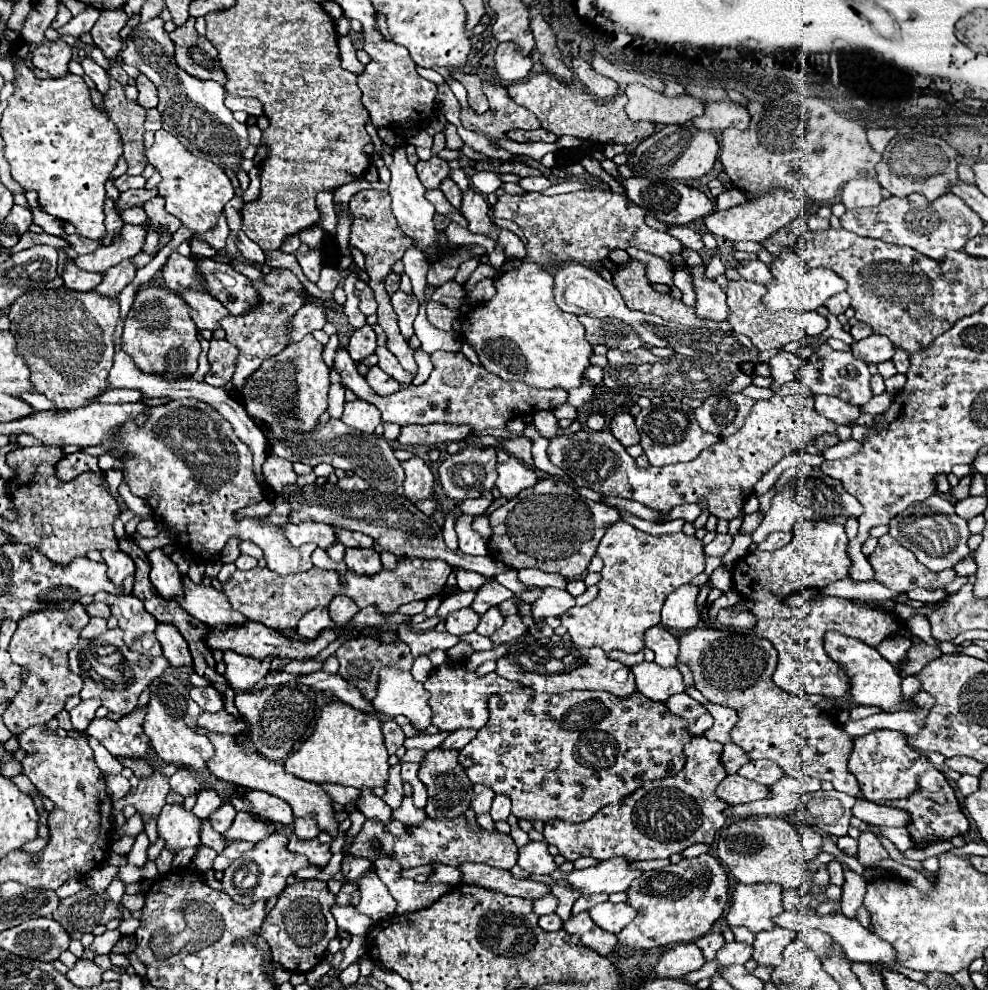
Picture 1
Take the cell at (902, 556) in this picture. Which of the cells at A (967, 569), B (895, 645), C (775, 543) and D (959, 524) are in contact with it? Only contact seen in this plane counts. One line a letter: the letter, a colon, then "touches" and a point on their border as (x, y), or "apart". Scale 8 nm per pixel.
A: touches (959, 576)
B: apart
C: apart
D: touches (915, 555)

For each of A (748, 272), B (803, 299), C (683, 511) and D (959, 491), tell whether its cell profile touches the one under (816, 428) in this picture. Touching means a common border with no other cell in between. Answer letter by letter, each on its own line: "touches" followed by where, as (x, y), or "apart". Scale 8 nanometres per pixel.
A: apart
B: apart
C: touches (682, 504)
D: apart

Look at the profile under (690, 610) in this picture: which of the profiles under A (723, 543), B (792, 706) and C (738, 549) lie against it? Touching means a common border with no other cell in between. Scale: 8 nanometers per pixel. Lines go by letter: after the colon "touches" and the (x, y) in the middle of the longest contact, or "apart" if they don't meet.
A: apart
B: touches (692, 628)
C: apart

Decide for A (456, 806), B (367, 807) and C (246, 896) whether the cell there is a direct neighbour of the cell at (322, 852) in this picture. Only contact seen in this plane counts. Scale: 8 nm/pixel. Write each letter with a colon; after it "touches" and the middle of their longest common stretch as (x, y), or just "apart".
A: apart
B: apart
C: touches (296, 852)

